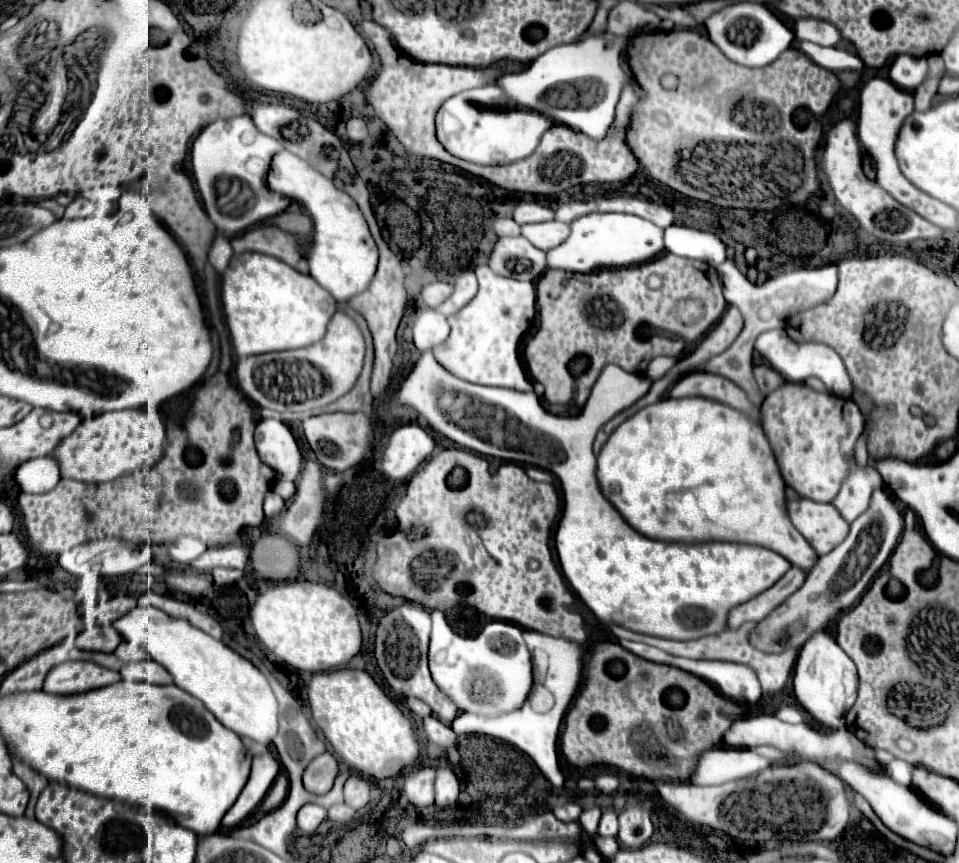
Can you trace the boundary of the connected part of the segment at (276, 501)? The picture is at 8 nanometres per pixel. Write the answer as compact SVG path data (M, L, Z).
M271 490L267 492L263 504L263 511L266 517L272 517L278 514L284 506L285 502L280 496L273 494Z

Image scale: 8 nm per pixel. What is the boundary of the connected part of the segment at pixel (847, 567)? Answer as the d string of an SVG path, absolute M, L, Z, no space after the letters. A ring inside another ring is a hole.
M875 490L869 508L859 518L855 518L855 522L851 522L847 538L829 554L821 556L811 574L807 576L805 584L757 624L757 628L753 630L753 634L757 634L749 638L751 644L763 652L773 654L783 652L787 648L799 650L813 632L825 628L831 618L839 616L843 610L859 602L873 576L891 556L901 532L903 516L899 506L895 504L895 500L887 498L883 490Z

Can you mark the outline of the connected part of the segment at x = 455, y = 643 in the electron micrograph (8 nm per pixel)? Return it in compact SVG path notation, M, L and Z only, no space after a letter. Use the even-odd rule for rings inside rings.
M465 608L463 612L431 612L433 618L433 630L431 630L431 642L429 642L429 670L435 680L435 684L461 708L461 710L475 710L483 712L487 706L493 710L493 714L509 712L521 708L525 702L531 684L531 656L523 642L523 630L515 624L501 622L501 620L487 620L483 614L479 614L473 608Z

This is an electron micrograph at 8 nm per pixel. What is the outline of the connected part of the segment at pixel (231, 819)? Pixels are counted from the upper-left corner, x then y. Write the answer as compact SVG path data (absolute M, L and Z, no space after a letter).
M267 752L263 756L253 758L253 766L251 766L251 776L243 788L243 792L239 794L237 802L231 806L231 810L223 816L223 826L225 828L235 828L241 824L243 818L247 818L255 806L265 798L271 782L275 780L275 776L279 774L279 762Z

